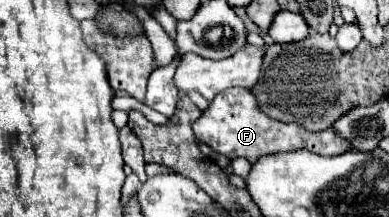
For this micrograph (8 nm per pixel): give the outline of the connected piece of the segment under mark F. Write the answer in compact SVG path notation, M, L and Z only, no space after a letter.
M228 89L218 93L218 97L212 99L210 107L192 125L192 129L194 129L194 135L202 139L206 145L210 145L216 153L222 153L228 159L246 157L250 163L256 163L262 155L294 151L294 147L300 147L318 155L340 155L344 151L350 151L350 143L334 135L332 129L326 129L322 133L306 133L300 125L288 125L288 123L266 117L258 109L254 95L248 89Z

